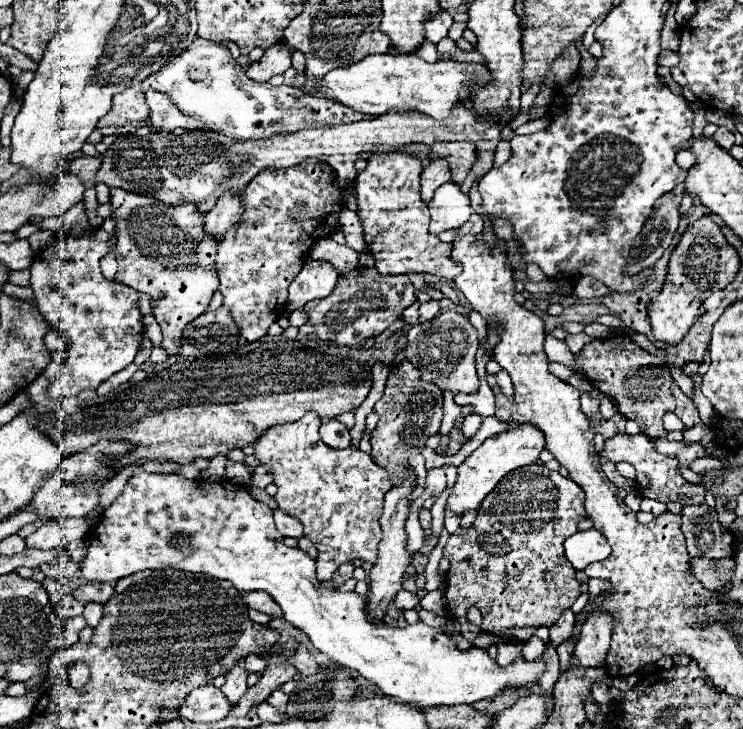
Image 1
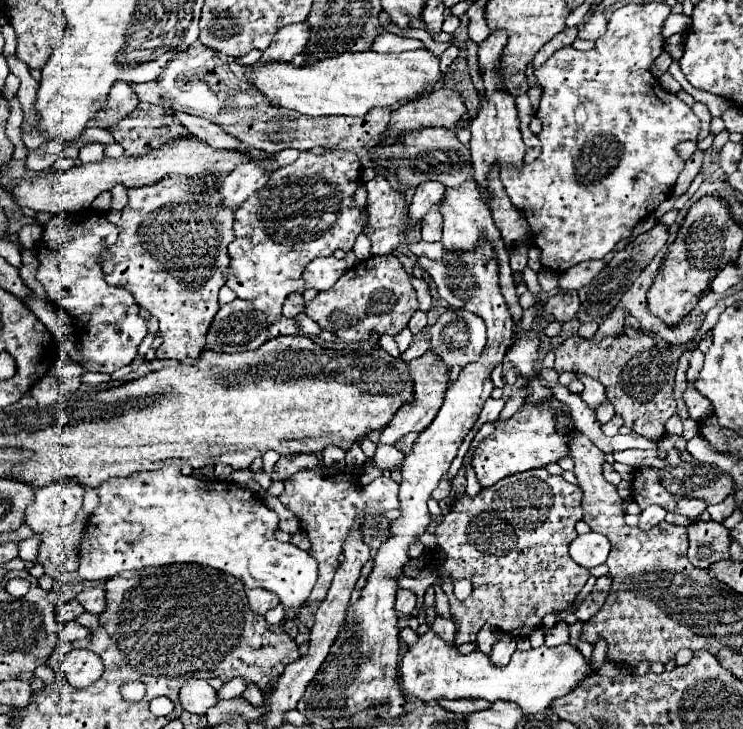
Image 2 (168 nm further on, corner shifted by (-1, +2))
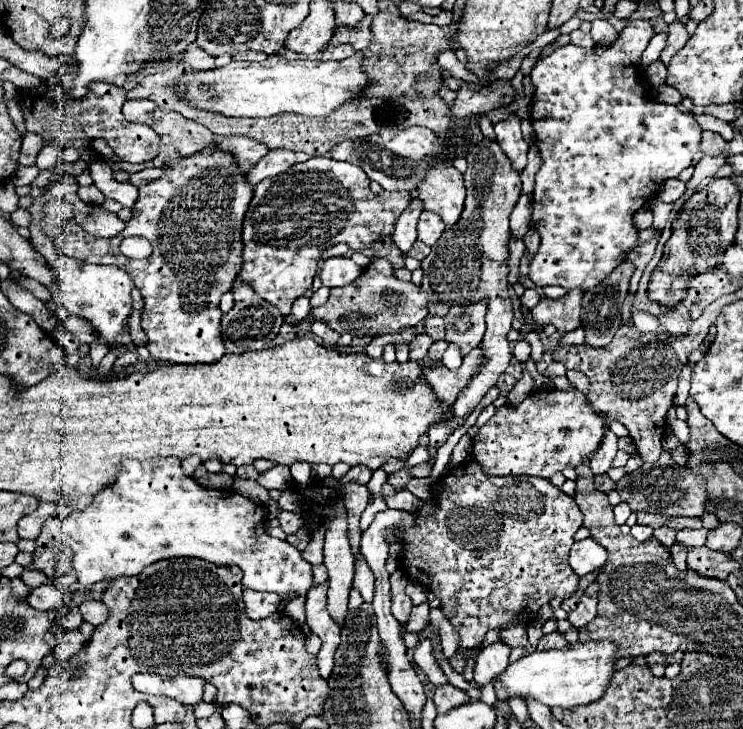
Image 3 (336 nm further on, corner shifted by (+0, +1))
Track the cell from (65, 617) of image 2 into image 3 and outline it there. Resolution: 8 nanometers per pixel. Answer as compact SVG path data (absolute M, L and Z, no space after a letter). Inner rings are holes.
M76 607L68 609L68 613L60 617L60 625L62 625L66 631L70 631L70 629L78 629L80 623L82 623L82 615L80 615L80 611L78 611Z

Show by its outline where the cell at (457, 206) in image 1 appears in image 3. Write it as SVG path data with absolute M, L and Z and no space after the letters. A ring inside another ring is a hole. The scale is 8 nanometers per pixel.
M422 211L420 221L418 221L418 239L420 239L422 243L426 243L428 247L432 247L432 245L440 239L442 231L444 231L442 219L440 219L436 213Z

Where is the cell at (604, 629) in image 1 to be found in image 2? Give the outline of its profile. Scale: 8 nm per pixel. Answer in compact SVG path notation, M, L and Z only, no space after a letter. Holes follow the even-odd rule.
M599 640L593 648L593 656L591 656L591 666L599 668L605 664L605 640Z

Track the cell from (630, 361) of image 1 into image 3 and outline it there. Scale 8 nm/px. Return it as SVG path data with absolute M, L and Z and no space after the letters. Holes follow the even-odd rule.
M720 297L692 323L686 335L670 335L670 333L638 333L634 325L620 325L612 343L600 349L590 345L570 345L556 347L552 351L552 361L564 363L566 369L582 371L590 379L590 393L586 399L592 407L610 419L624 423L630 431L630 437L636 445L636 451L642 455L646 463L654 463L662 451L662 437L666 431L666 415L672 407L676 385L688 355L698 349L698 345L706 339L708 327L716 321L720 309L726 303L726 297Z

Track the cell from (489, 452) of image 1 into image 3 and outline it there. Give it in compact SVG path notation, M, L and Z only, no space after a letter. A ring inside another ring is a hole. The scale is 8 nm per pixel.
M534 391L518 407L498 407L494 417L480 427L474 437L474 459L486 477L536 475L550 479L566 465L576 467L598 449L604 437L604 417L586 401L584 393L570 391Z

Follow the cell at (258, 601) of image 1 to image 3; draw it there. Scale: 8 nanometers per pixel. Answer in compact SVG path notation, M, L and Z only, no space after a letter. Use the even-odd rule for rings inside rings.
M244 589L244 605L250 619L266 619L274 611L278 611L282 597L278 593L260 593L252 589Z

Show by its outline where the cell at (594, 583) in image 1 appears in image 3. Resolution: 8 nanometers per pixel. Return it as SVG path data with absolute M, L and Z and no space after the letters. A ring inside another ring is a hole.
M594 581L594 583L588 585L588 589L584 591L578 607L576 607L572 613L568 613L568 621L570 621L576 629L588 625L588 623L596 617L596 603L598 603L598 585L596 585L596 581Z

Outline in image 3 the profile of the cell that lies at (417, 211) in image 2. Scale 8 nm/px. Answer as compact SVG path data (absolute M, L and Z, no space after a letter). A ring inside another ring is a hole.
M414 197L408 205L408 209L398 217L398 221L394 223L394 233L392 233L392 239L394 243L398 245L398 249L402 253L406 253L412 243L416 241L416 223L418 223L418 217L420 213L424 211L422 207L422 201L418 197Z

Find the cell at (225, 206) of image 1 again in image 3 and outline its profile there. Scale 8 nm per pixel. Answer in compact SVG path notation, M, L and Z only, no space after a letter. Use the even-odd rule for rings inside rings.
M274 149L274 151L268 151L256 165L252 165L248 171L246 171L246 183L248 185L256 185L260 183L262 179L268 179L268 177L276 177L280 173L284 173L288 167L292 167L296 163L296 157L292 151L286 151L286 149Z

